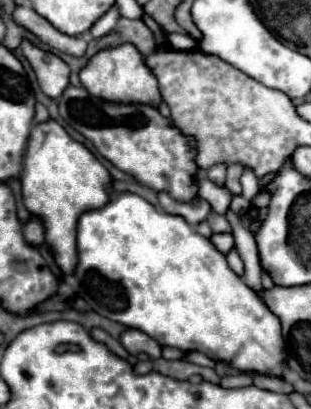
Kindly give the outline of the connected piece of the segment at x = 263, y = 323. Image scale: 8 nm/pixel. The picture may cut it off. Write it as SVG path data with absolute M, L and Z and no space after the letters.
M118 193L108 205L104 205L102 209L96 211L86 211L82 213L80 221L78 221L78 267L74 273L74 281L70 283L76 291L76 295L80 295L88 307L92 311L96 311L98 315L116 321L124 327L130 329L138 329L144 331L146 335L150 335L154 341L158 341L158 345L166 345L166 347L176 347L180 351L200 351L204 355L208 355L214 361L226 361L230 363L234 369L238 371L252 371L252 373L260 373L260 375L268 375L268 377L284 377L284 371L288 369L286 363L286 349L284 349L284 337L282 337L282 325L280 319L266 307L266 303L256 295L256 291L252 291L240 275L236 275L228 263L226 263L226 255L222 251L218 251L210 239L198 235L182 217L172 217L170 213L158 211L154 205L150 205L146 199L142 199L140 195L134 193Z

